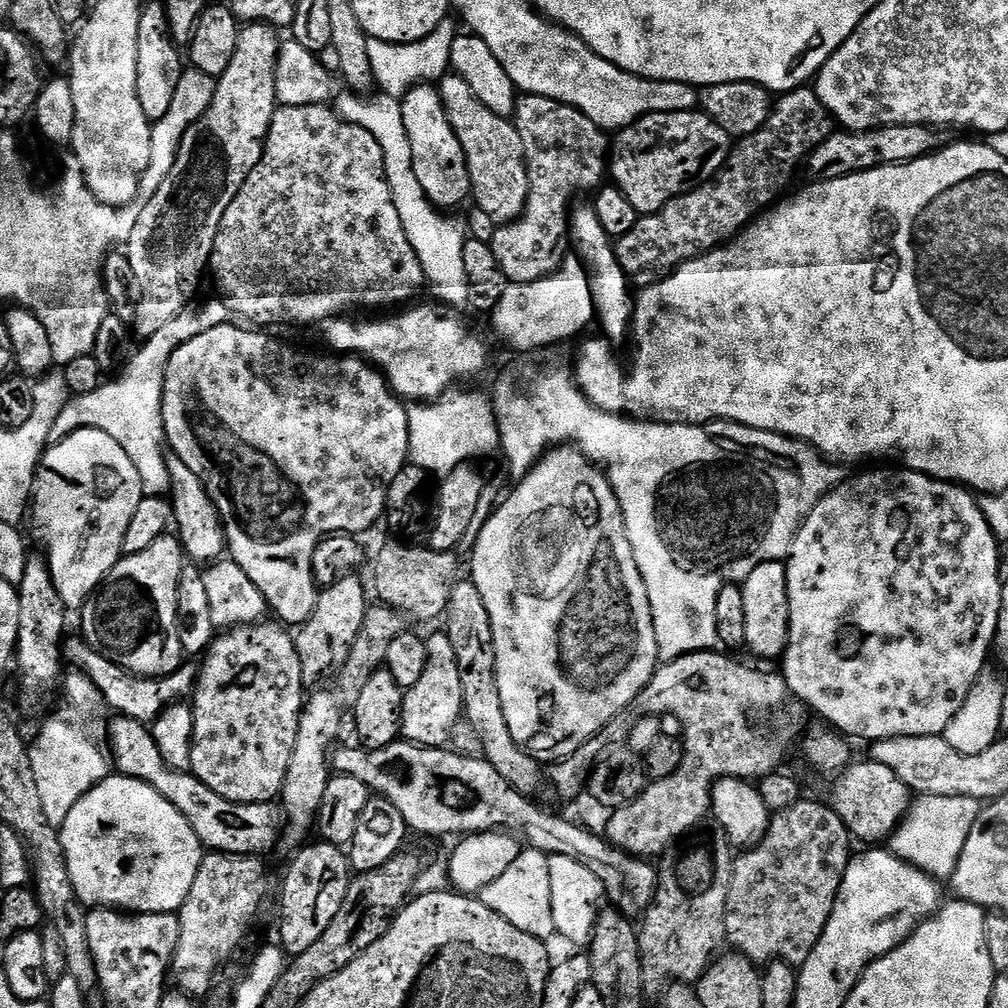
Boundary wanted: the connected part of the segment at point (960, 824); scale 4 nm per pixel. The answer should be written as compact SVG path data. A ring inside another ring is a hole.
M921 795L894 829L890 837L890 851L907 864L921 868L927 876L951 877L966 846L966 838L970 838L970 830L980 817L981 807L981 801L965 796Z

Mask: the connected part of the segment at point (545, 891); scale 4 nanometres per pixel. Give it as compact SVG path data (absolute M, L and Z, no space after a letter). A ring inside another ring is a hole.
M525 847L499 878L479 892L478 898L494 914L502 914L510 926L518 926L518 930L526 930L534 938L548 942L556 936L554 906L550 906L550 866L543 852Z

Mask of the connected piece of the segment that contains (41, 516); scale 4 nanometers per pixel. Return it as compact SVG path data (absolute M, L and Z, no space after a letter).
M79 428L62 442L43 449L40 462L36 466L36 478L30 493L30 520L36 527L36 540L41 544L43 555L48 561L48 569L54 586L62 598L65 609L79 610L103 584L112 567L124 556L124 539L134 510L138 510L145 497L138 470L130 462L126 450L97 428Z

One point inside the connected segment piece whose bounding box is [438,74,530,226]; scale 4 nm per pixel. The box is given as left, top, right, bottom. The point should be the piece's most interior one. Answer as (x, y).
(493, 147)

